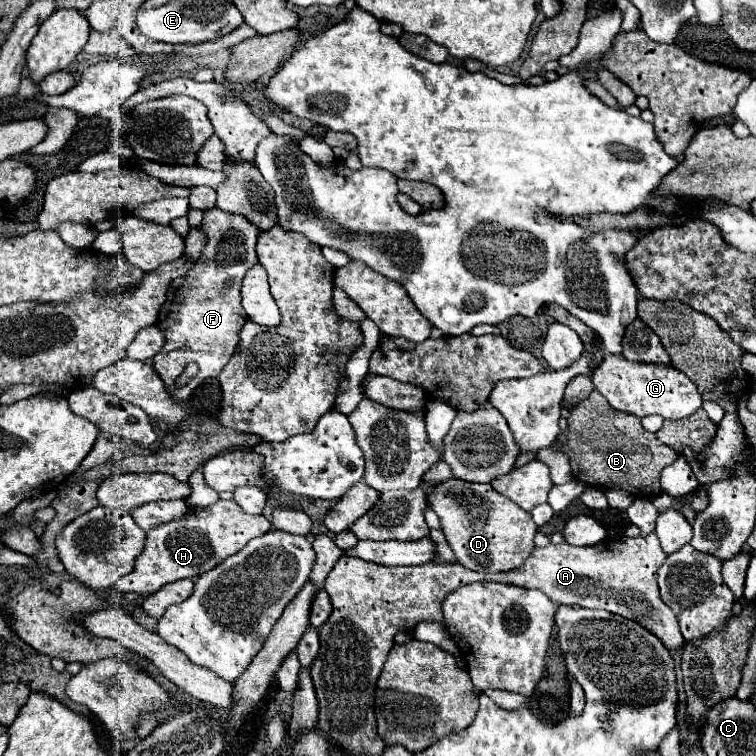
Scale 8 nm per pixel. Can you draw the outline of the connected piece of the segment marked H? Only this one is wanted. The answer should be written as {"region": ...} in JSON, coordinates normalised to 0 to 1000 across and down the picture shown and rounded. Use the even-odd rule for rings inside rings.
{"region":[[[287,661],[274,672],[247,672],[245,683],[226,688],[194,704],[194,720],[179,743],[179,754],[163,762],[152,778],[163,786],[176,783],[187,791],[208,783],[216,772],[239,765],[263,765],[266,759],[282,754],[298,738],[313,733],[327,722],[332,712],[340,712],[358,701],[358,690],[345,680],[327,680],[316,672],[311,661]]]}

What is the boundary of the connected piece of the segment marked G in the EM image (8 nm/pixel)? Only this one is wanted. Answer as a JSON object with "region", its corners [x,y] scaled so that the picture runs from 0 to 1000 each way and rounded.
{"region":[[[800,468],[795,484],[790,484],[782,503],[787,508],[787,516],[792,516],[813,542],[821,542],[845,553],[858,548],[872,548],[882,556],[898,556],[898,553],[914,550],[930,534],[930,526],[922,511],[911,505],[901,489],[880,481],[869,481],[869,484],[837,481],[824,471]]]}

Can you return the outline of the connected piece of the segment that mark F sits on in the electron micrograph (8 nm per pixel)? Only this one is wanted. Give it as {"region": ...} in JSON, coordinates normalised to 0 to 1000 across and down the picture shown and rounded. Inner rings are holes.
{"region":[[[279,275],[269,280],[266,304],[274,312],[269,333],[245,365],[231,368],[224,376],[221,397],[208,423],[208,434],[218,444],[218,455],[213,466],[202,471],[202,487],[234,529],[247,529],[271,500],[290,497],[292,487],[303,479],[303,471],[313,460],[316,437],[327,423],[319,405],[319,373],[324,360],[340,349],[337,323],[343,307],[324,286]],[[250,479],[263,484],[261,497],[245,511],[231,511]]]}

